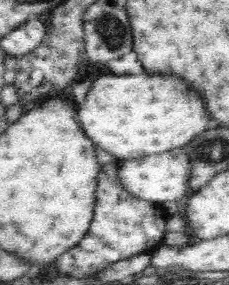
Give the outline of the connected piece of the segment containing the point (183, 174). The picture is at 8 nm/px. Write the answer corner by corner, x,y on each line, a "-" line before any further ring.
175,149
169,153
151,155
140,159
122,161
120,176
122,186
136,198
155,203
174,202
190,196
190,178
193,175
193,163
184,149

